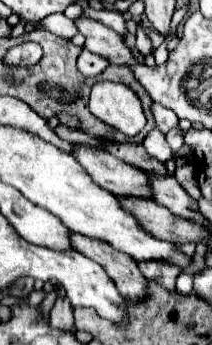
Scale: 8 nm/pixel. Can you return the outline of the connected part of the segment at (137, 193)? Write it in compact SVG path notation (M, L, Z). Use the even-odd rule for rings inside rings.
M80 146L80 154L74 154L76 160L84 166L84 170L90 174L90 178L110 190L116 196L134 196L134 198L152 198L152 186L150 178L140 170L134 168L118 158L114 158L110 152L94 150L88 146Z

